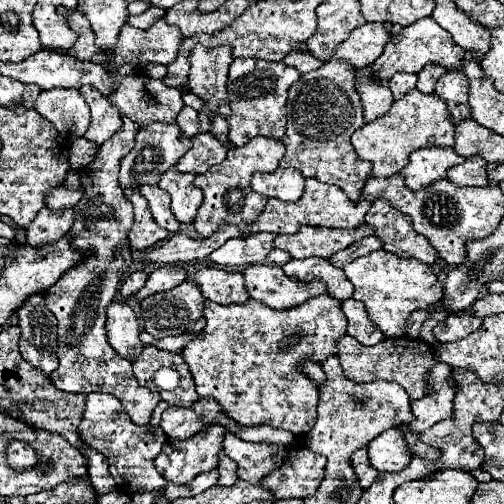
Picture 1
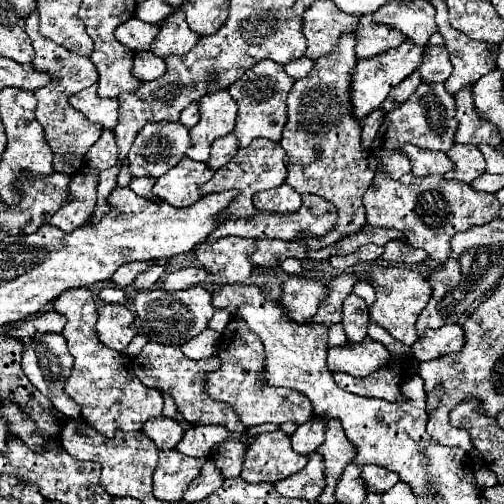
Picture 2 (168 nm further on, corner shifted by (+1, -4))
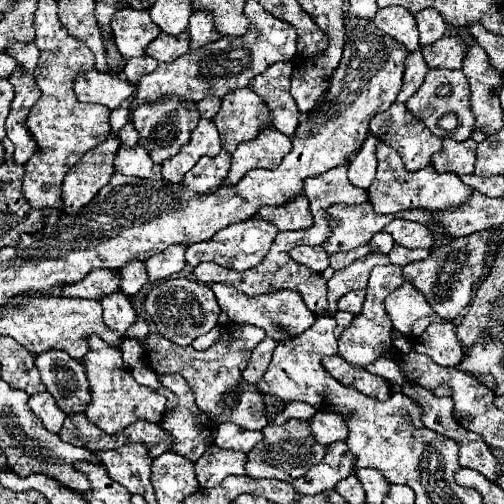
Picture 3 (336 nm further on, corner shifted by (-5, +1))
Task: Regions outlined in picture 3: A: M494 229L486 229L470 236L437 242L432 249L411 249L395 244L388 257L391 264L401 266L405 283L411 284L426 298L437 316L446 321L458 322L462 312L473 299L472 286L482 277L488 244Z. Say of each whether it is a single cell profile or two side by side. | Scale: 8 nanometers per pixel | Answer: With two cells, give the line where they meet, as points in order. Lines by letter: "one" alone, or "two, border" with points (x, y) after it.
A: two, border (430, 249), (426, 257), (407, 263), (402, 267)

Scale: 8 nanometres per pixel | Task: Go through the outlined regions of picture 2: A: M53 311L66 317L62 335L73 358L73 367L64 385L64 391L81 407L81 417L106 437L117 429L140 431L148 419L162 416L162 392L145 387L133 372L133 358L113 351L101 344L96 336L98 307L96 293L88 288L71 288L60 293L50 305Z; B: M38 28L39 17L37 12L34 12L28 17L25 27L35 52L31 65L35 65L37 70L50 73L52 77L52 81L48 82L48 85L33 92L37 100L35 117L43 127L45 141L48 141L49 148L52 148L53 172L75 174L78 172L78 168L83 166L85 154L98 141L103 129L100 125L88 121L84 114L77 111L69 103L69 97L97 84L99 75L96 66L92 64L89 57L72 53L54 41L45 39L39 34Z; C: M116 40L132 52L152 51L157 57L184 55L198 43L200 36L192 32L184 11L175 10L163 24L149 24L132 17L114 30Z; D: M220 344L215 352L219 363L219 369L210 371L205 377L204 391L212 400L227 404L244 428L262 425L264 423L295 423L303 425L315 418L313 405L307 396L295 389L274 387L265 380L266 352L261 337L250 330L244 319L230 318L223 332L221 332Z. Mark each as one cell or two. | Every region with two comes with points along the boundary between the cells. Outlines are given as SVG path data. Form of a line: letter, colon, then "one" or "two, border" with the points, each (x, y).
A: one
B: one
C: two, border (160, 24), (157, 34), (151, 40), (149, 50)
D: one

